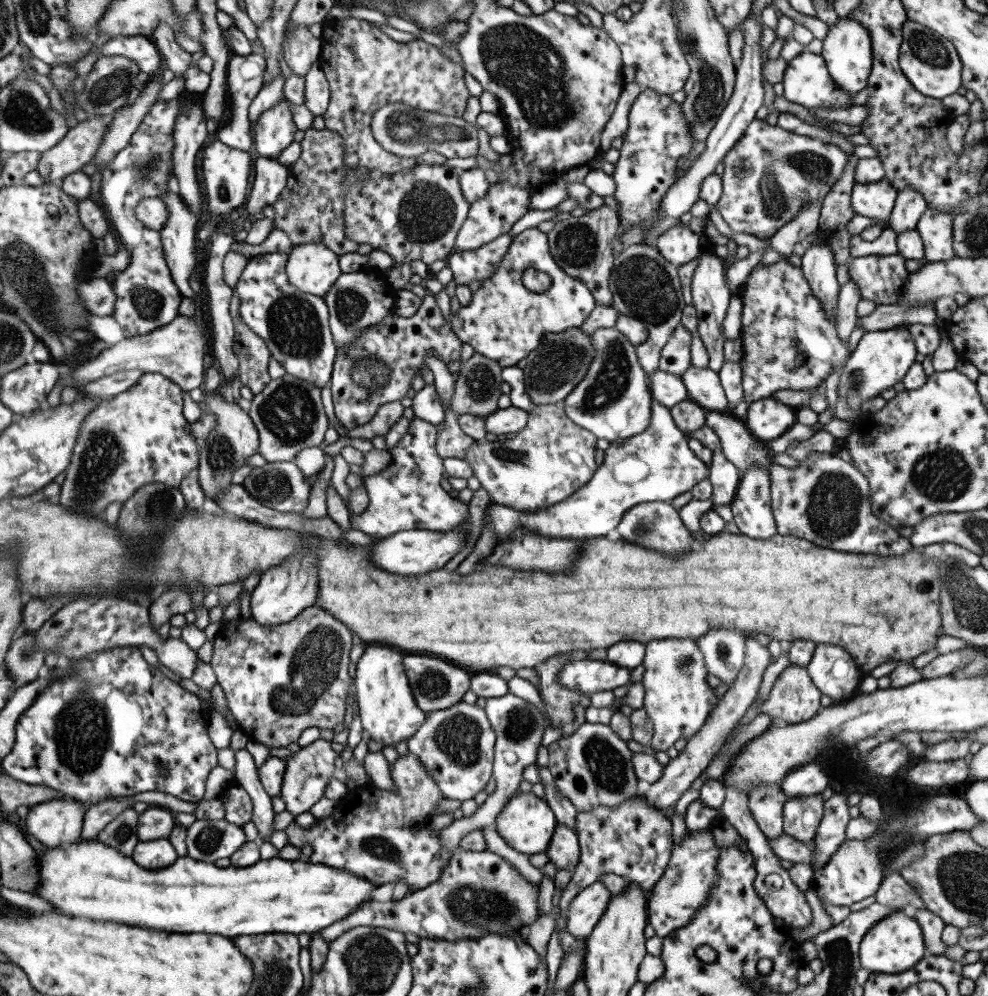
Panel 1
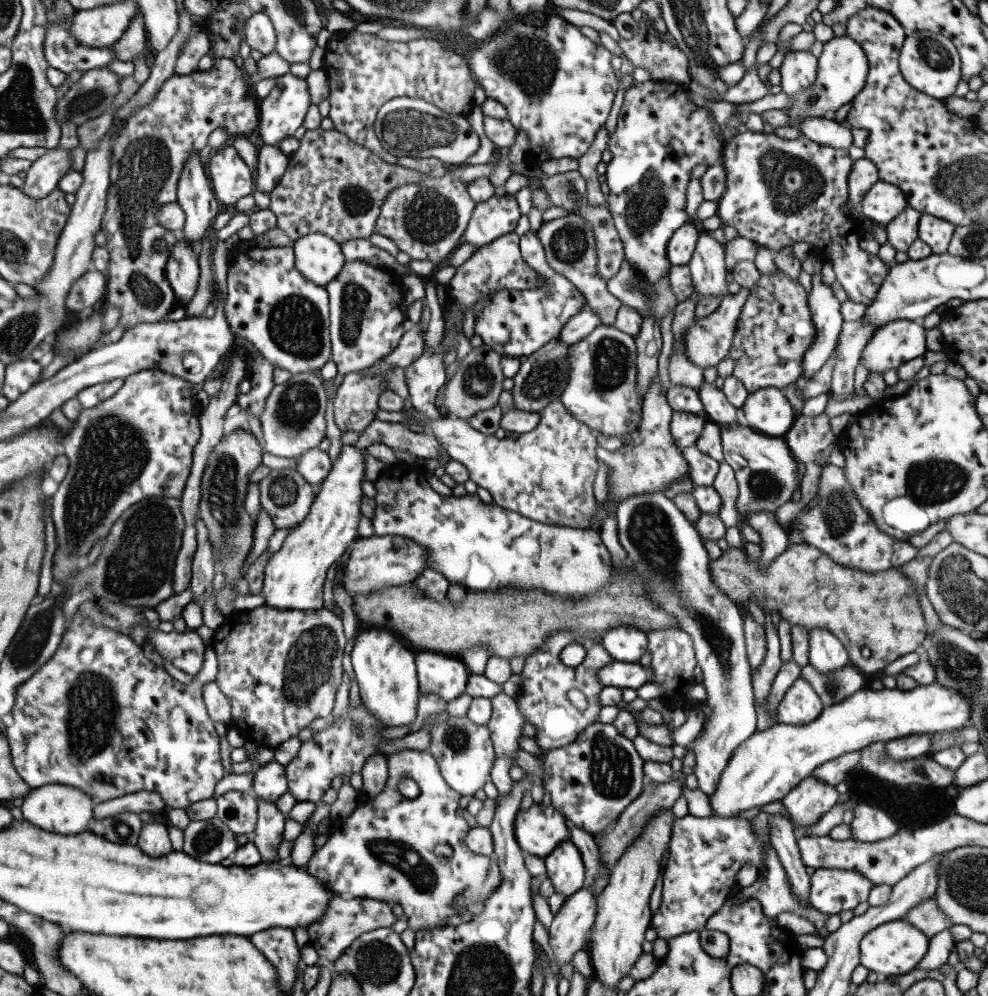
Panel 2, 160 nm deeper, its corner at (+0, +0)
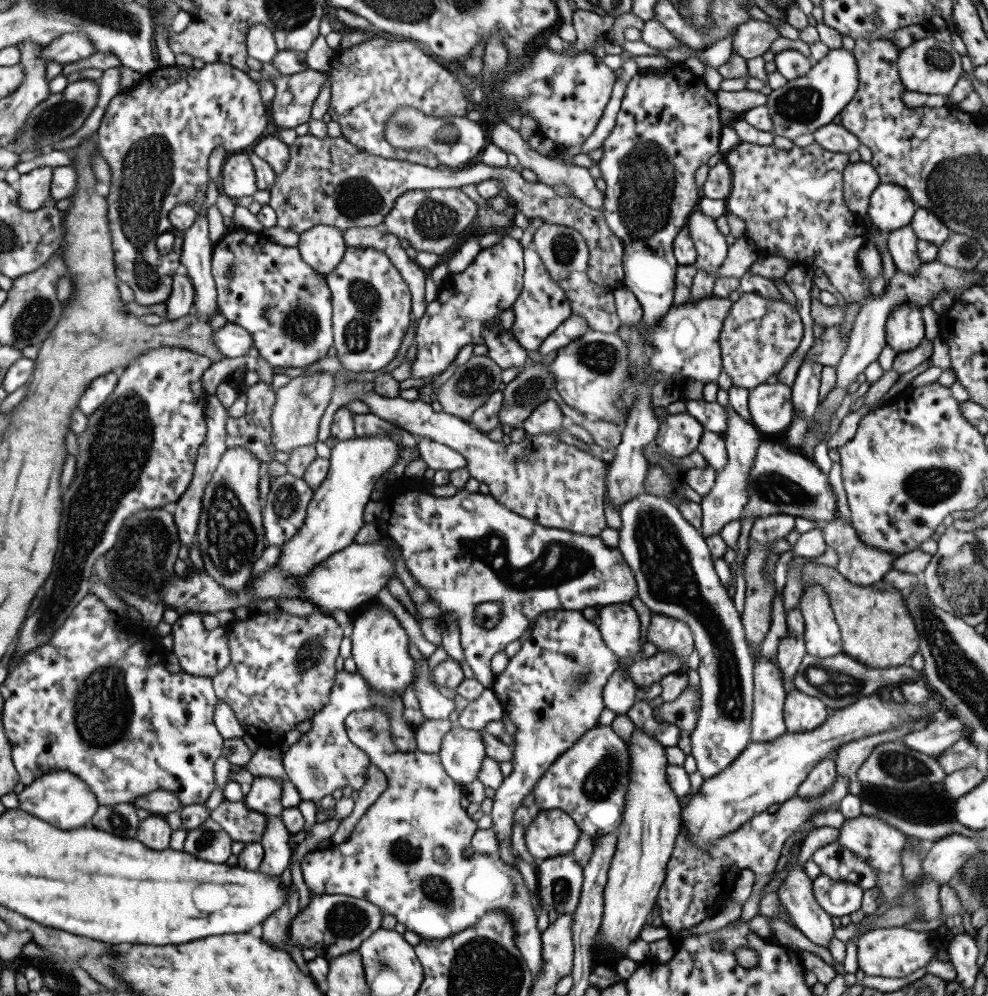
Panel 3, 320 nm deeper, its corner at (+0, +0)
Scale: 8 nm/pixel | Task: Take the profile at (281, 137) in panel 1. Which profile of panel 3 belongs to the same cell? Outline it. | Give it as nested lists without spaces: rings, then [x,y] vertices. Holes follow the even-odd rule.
[[[305,69],[290,75],[281,75],[279,79],[270,81],[273,84],[274,97],[270,102],[271,122],[277,129],[294,128],[298,124],[308,122],[313,101],[320,94],[322,84],[326,82],[326,74],[321,71]]]

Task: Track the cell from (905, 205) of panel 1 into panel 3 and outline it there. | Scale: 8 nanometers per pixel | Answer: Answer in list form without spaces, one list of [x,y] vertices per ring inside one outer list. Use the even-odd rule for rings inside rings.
[[[908,225],[889,232],[886,242],[887,251],[897,271],[907,275],[915,275],[919,271],[917,267],[921,267],[922,263],[917,258],[917,240]]]

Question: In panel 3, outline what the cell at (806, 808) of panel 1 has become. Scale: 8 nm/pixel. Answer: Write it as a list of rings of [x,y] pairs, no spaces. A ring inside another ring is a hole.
[[[836,752],[824,756],[811,767],[804,781],[797,787],[795,796],[804,799],[819,797],[827,790],[836,777]]]

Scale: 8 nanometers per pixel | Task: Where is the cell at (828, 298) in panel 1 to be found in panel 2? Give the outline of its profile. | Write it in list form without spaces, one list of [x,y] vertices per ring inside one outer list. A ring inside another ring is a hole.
[[[820,273],[811,275],[811,290],[807,297],[815,340],[808,346],[802,358],[799,381],[811,378],[832,354],[841,324],[840,304],[831,293],[829,284],[821,280]]]

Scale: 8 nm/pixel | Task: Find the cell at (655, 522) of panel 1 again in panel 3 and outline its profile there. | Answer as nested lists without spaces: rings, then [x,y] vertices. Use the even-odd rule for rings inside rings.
[[[641,493],[633,498],[629,499],[629,502],[620,506],[618,515],[621,521],[621,528],[618,531],[618,551],[621,553],[626,565],[632,570],[633,578],[637,585],[637,596],[639,600],[645,604],[648,610],[652,614],[663,615],[666,617],[676,618],[678,621],[685,621],[686,625],[692,634],[694,642],[694,649],[699,656],[699,667],[697,668],[697,674],[699,674],[699,697],[700,706],[698,708],[697,723],[694,726],[694,730],[689,734],[689,741],[691,741],[691,754],[696,762],[696,770],[699,771],[703,779],[711,778],[721,770],[727,768],[735,758],[741,754],[741,751],[747,747],[750,742],[751,730],[750,730],[750,717],[752,712],[752,671],[753,664],[752,656],[748,651],[746,638],[744,637],[744,630],[740,621],[739,613],[735,611],[733,607],[732,599],[727,595],[726,588],[719,582],[718,576],[714,571],[714,564],[709,554],[708,546],[705,544],[704,538],[700,535],[699,530],[693,528],[690,524],[687,524],[680,512],[671,502],[668,502],[664,497],[657,497],[650,495],[649,493]]]

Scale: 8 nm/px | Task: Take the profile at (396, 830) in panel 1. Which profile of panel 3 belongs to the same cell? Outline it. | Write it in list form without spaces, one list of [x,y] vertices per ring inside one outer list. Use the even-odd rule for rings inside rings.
[[[369,708],[369,710],[357,710],[357,712],[350,713],[344,721],[344,730],[349,742],[354,746],[357,746],[359,750],[363,751],[368,757],[368,762],[373,766],[376,766],[386,776],[386,787],[383,792],[377,797],[377,800],[367,808],[365,814],[361,818],[357,819],[356,825],[349,833],[349,836],[339,844],[333,844],[329,840],[321,848],[314,848],[307,851],[304,857],[300,860],[299,870],[302,874],[303,882],[307,887],[308,892],[312,892],[314,895],[345,895],[352,896],[353,898],[360,898],[370,902],[377,906],[378,910],[382,914],[392,914],[395,916],[396,922],[403,924],[406,930],[414,931],[421,939],[434,939],[440,941],[442,938],[453,936],[458,932],[461,932],[465,928],[473,926],[483,914],[487,914],[492,910],[500,910],[500,912],[506,912],[508,918],[510,918],[512,929],[514,932],[514,945],[517,947],[517,951],[521,954],[522,959],[525,961],[527,968],[530,970],[533,980],[536,979],[536,974],[541,968],[541,941],[540,932],[536,929],[535,925],[535,911],[531,907],[529,901],[529,891],[521,879],[521,874],[517,871],[517,868],[511,865],[505,864],[497,856],[491,855],[479,855],[475,851],[471,850],[470,840],[475,830],[477,830],[476,822],[473,822],[469,815],[466,814],[466,810],[461,808],[459,804],[459,798],[463,794],[463,786],[457,781],[454,781],[441,766],[438,754],[407,754],[395,750],[393,742],[391,742],[390,730],[389,730],[389,718],[387,714],[381,710],[381,708]]]

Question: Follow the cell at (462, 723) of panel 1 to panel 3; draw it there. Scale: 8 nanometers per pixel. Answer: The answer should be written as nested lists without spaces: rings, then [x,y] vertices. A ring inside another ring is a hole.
[[[451,725],[440,743],[438,757],[444,771],[461,786],[476,779],[485,747],[477,730],[464,730]]]

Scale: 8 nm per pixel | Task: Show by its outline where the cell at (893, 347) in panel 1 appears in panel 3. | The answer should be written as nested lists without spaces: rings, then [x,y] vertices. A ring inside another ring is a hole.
[[[901,303],[889,312],[884,326],[884,342],[895,352],[915,348],[924,338],[919,307]]]

